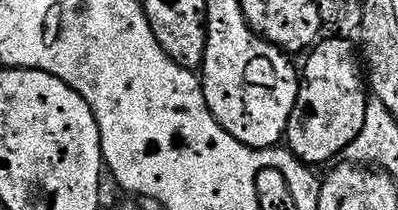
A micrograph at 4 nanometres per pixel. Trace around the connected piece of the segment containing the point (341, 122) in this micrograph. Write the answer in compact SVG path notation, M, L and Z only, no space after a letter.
M344 35L326 37L307 54L309 57L304 69L302 65L300 94L286 134L287 148L309 167L324 165L332 160L335 162L335 157L347 145L356 145L358 135L366 123L366 109L370 98L357 46L352 46L348 42L351 40Z

